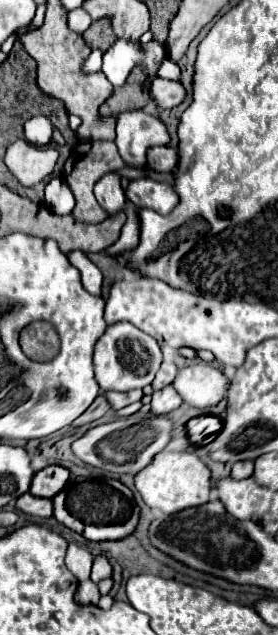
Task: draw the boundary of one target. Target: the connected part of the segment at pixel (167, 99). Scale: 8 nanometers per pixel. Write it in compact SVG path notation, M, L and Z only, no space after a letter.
M157 77L153 81L151 87L151 95L155 95L153 103L161 109L171 109L175 105L179 105L185 99L185 87L181 85L181 81L169 81L163 77Z

